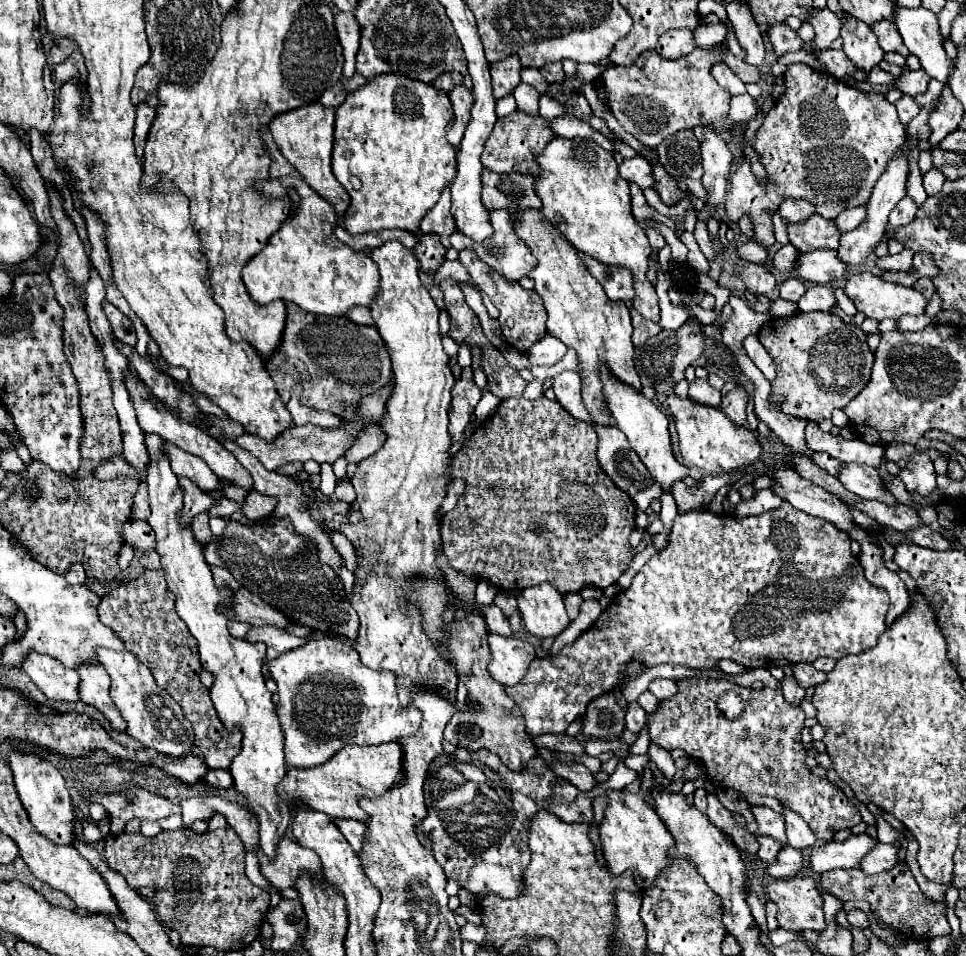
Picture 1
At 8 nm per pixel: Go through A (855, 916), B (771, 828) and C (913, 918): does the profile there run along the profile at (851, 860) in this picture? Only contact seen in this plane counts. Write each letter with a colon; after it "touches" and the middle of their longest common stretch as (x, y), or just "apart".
A: apart
B: apart
C: touches (839, 868)

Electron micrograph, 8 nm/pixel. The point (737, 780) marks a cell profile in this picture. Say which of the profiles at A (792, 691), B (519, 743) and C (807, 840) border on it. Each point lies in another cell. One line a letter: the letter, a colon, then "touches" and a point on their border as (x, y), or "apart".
A: touches (786, 700)
B: apart
C: touches (805, 821)

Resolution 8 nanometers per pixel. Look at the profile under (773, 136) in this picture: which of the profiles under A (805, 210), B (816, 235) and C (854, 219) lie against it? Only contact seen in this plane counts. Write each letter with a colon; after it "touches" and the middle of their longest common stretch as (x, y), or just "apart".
A: touches (798, 198)
B: touches (823, 217)
C: touches (849, 208)

